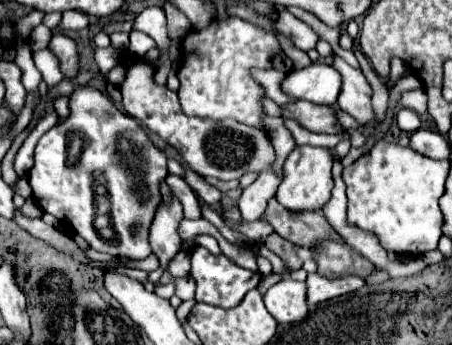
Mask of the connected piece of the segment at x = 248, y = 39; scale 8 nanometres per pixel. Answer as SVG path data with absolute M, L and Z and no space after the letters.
M216 17L204 31L190 31L182 41L182 47L204 49L199 57L186 57L184 65L177 71L177 77L180 79L178 97L182 111L188 116L212 119L234 117L240 123L264 129L260 121L262 107L258 101L264 91L252 81L250 67L270 67L270 57L280 51L276 35L238 17L230 17L226 21Z

